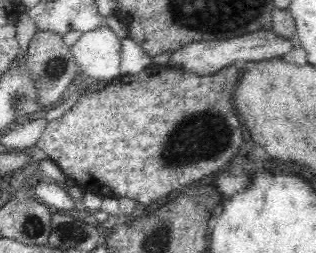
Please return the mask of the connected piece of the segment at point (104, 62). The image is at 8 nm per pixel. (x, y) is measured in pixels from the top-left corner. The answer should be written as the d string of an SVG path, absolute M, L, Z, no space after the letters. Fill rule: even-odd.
M99 26L95 30L82 33L80 39L70 48L78 69L83 71L83 75L93 78L94 81L110 82L113 78L122 75L120 72L121 40L117 39L115 33L108 27Z

